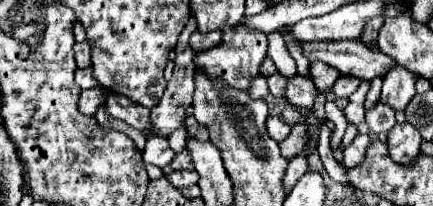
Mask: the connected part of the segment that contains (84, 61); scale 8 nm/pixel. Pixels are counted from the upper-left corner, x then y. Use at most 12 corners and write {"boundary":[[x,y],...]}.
{"boundary":[[88,41],[76,43],[76,65],[92,65]]}

